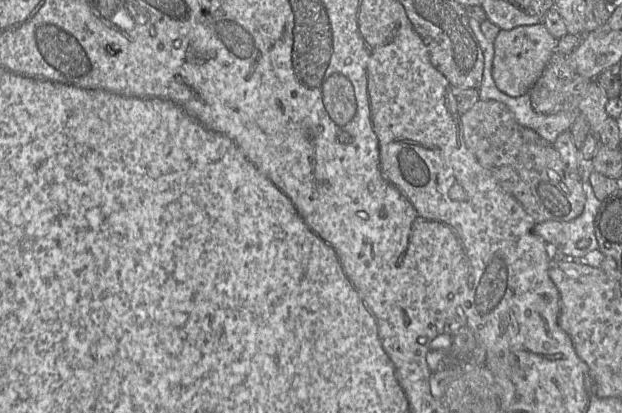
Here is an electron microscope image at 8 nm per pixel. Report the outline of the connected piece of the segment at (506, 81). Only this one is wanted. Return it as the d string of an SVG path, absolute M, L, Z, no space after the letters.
M542 22L500 30L493 44L492 76L496 87L511 97L527 94L556 52L557 41Z

